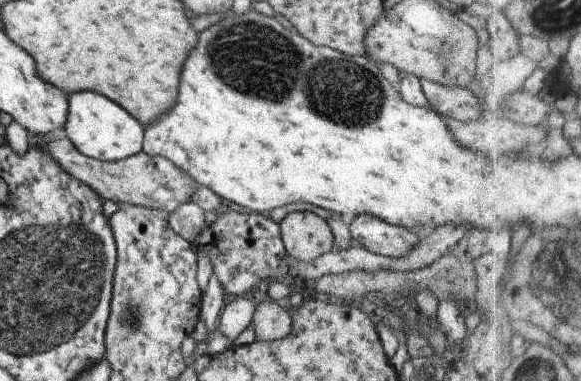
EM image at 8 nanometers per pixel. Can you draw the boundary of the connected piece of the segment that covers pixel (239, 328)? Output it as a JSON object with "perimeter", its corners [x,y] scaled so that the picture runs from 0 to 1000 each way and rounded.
{"perimeter":[[[417,780],[394,782],[377,822],[373,866],[398,903],[432,848],[439,801]]]}

